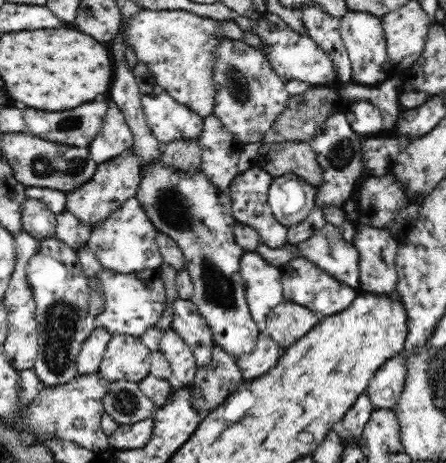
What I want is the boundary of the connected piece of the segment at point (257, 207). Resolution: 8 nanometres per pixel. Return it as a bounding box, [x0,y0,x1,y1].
[227,166,289,248]

